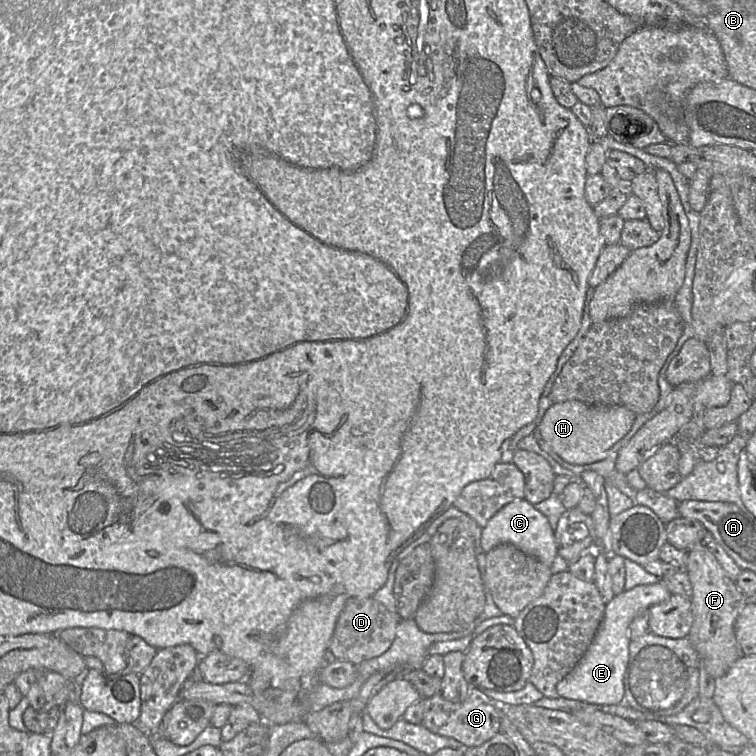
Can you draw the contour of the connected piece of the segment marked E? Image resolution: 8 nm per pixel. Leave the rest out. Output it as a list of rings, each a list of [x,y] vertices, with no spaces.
[[[661,581],[650,585],[638,585],[615,595],[605,605],[603,619],[596,634],[581,659],[556,686],[561,698],[591,705],[615,705],[624,703],[624,674],[629,659],[628,628],[635,616],[669,598],[670,592]]]

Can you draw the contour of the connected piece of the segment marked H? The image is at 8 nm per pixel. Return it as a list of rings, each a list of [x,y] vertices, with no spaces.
[[[568,400],[553,403],[538,422],[534,434],[544,439],[566,462],[574,465],[591,464],[606,458],[613,445],[630,431],[635,418],[636,414],[624,406],[598,406],[579,400]]]

